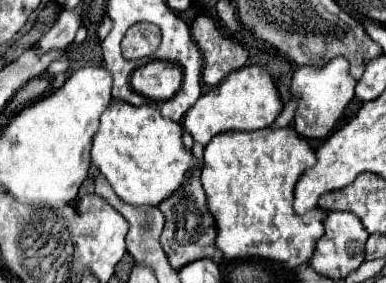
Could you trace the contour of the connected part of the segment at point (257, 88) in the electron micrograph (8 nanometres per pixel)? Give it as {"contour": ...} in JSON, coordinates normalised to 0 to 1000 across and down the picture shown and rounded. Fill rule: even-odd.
{"contour":[[[637,230],[622,251],[591,265],[575,293],[549,307],[534,336],[523,336],[503,378],[472,420],[482,463],[497,470],[503,498],[534,512],[554,477],[611,456],[611,463],[663,463],[699,449],[731,392],[731,350],[705,272],[668,230]]]}

